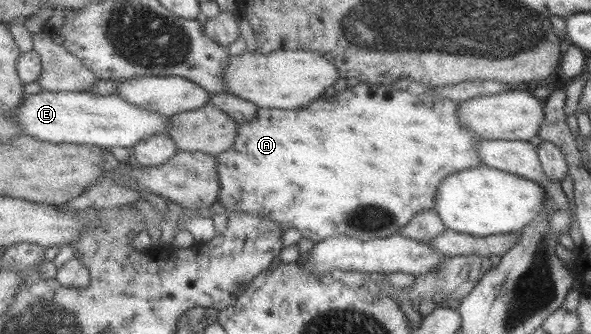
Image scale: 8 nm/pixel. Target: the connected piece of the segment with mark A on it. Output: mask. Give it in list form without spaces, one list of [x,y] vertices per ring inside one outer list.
[[[357,84],[347,90],[337,91],[332,96],[309,101],[299,108],[283,110],[279,108],[256,108],[255,116],[249,121],[241,121],[237,127],[237,140],[228,151],[216,156],[219,162],[221,192],[219,202],[226,208],[226,213],[254,214],[259,218],[268,218],[284,230],[296,228],[301,234],[301,239],[308,239],[312,243],[325,240],[331,236],[346,236],[357,240],[371,240],[383,238],[400,231],[402,226],[409,222],[410,216],[421,210],[433,208],[433,197],[437,188],[449,174],[464,171],[471,167],[478,167],[480,158],[477,154],[477,138],[468,128],[460,126],[456,113],[457,102],[434,98],[429,88],[418,88],[416,91],[409,89],[395,91],[391,85]]]

